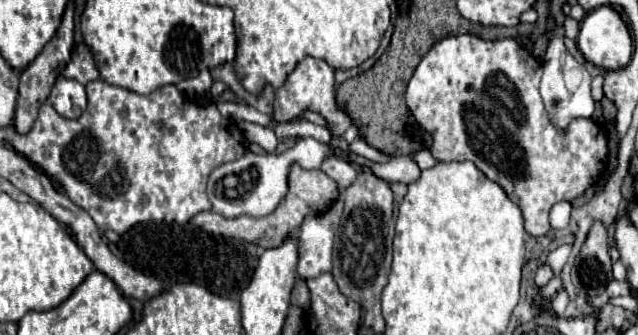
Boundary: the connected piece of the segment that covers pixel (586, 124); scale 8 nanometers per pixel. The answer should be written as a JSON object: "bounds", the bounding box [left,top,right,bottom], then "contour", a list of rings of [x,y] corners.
{"bounds":[406,33,608,237],"contour":[[[466,33],[434,43],[434,47],[418,63],[406,89],[406,104],[414,119],[432,131],[432,157],[436,161],[472,161],[484,175],[488,175],[488,179],[502,185],[508,197],[520,205],[526,219],[526,233],[534,237],[546,235],[552,229],[548,221],[552,205],[580,197],[598,181],[608,159],[606,131],[600,129],[592,119],[572,121],[566,133],[558,133],[558,129],[548,121],[538,93],[540,77],[540,59],[532,57],[514,39],[484,41]]]}

